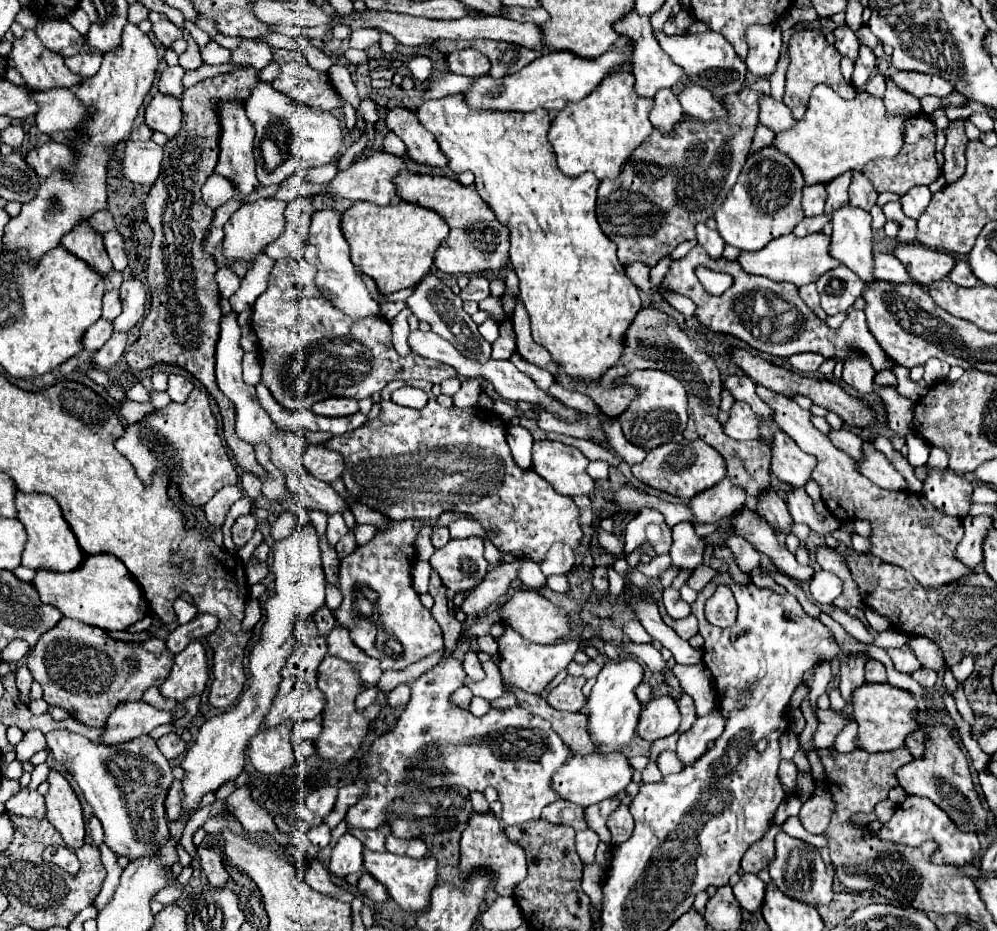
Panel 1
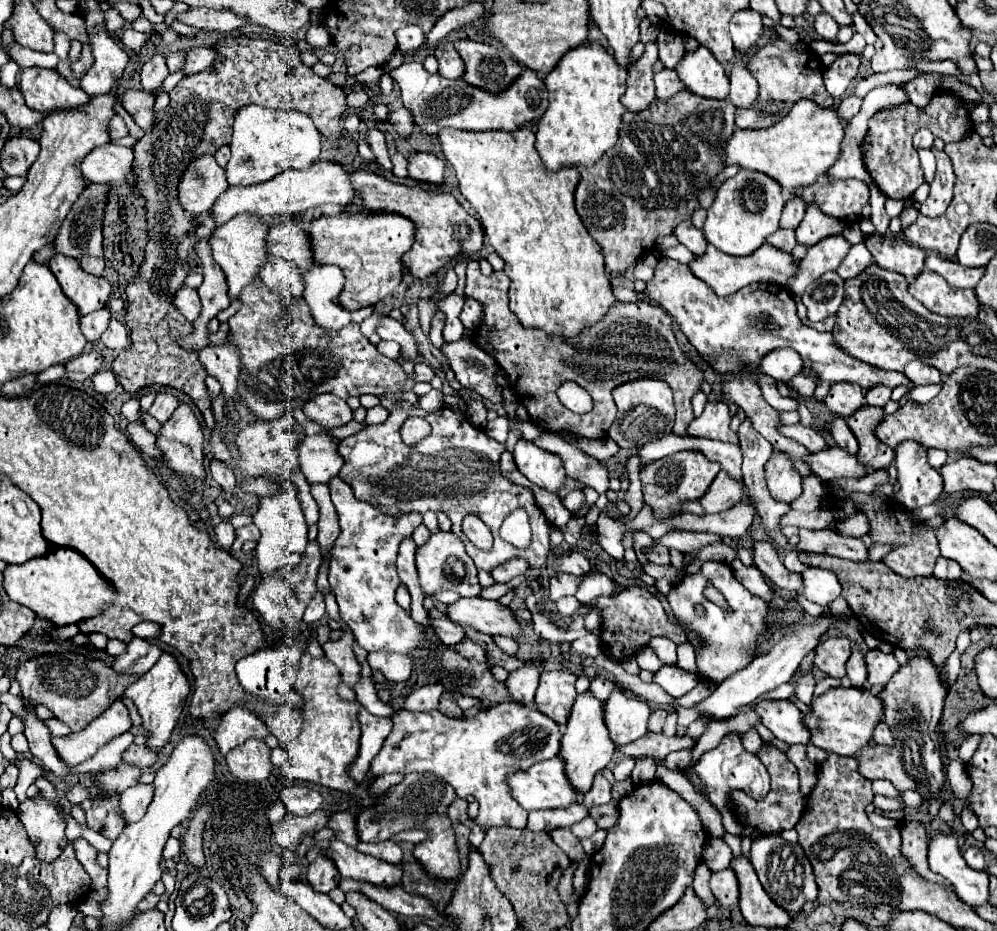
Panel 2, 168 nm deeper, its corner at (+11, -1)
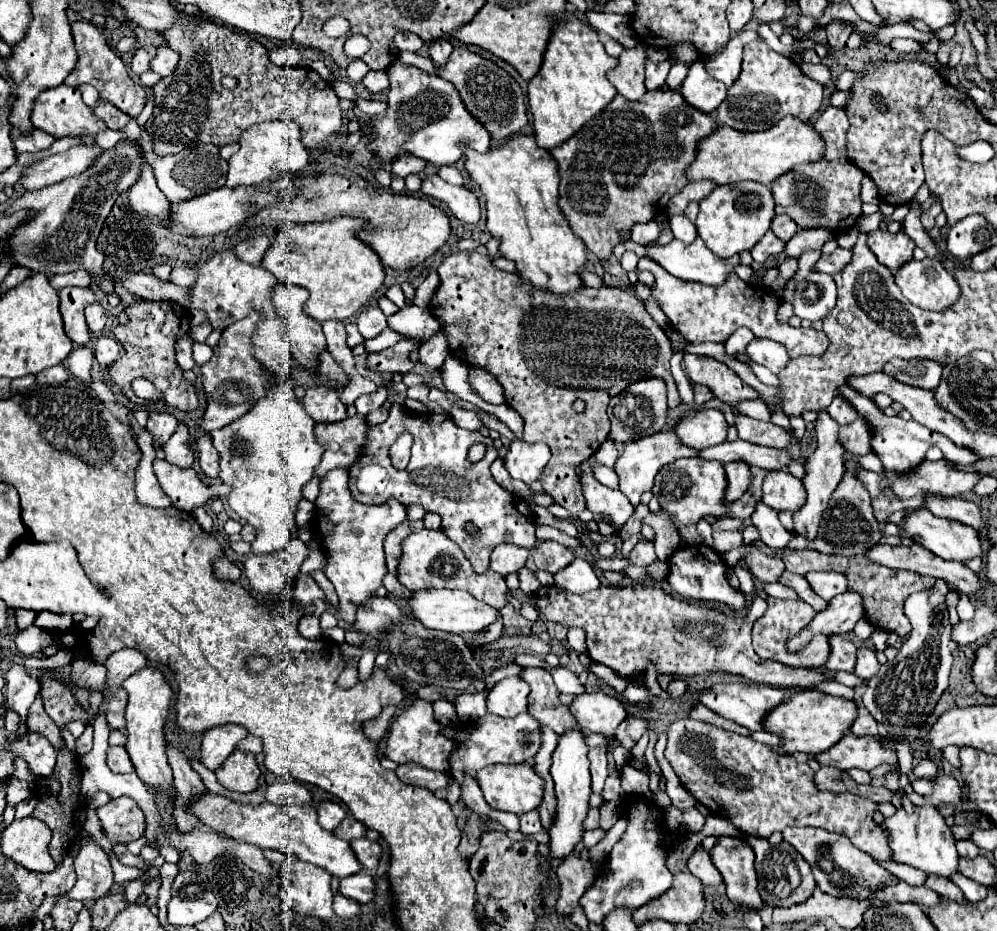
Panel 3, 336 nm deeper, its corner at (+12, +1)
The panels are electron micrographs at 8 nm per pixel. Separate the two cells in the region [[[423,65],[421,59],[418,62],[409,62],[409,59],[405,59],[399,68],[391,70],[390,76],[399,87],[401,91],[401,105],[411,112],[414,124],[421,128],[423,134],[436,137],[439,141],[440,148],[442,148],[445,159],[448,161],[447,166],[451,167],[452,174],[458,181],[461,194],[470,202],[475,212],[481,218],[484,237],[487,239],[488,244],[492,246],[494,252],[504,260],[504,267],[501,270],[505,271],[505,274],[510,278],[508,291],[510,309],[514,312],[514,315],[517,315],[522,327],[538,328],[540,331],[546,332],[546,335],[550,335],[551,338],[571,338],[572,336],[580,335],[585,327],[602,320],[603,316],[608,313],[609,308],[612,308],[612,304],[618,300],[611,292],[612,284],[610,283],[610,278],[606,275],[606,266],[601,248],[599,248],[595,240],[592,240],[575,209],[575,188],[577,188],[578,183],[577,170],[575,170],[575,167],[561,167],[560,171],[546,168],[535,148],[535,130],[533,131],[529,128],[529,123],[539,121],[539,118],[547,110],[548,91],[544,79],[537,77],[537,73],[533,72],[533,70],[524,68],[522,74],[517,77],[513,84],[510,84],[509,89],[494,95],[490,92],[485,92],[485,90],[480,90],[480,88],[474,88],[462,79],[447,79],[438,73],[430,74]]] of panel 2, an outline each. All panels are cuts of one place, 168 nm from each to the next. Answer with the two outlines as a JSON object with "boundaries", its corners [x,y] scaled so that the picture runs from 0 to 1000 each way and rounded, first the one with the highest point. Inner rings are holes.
{"boundaries":[[[[406,63],[400,73],[392,75],[391,82],[402,98],[402,113],[412,120],[415,133],[428,146],[438,147],[439,142],[447,136],[471,142],[516,142],[518,137],[541,130],[549,118],[550,98],[546,85],[539,83],[539,78],[531,73],[526,73],[511,96],[495,102],[475,95],[463,85],[431,79],[424,70],[422,63],[419,67]]],[[[531,135],[518,137],[516,142],[471,142],[447,136],[439,142],[437,149],[440,151],[441,159],[443,159],[446,171],[449,173],[448,178],[452,179],[453,187],[459,194],[462,208],[471,217],[482,234],[485,255],[488,257],[489,262],[493,264],[495,271],[506,279],[506,287],[503,290],[507,291],[507,294],[512,299],[510,313],[512,332],[516,335],[516,338],[519,338],[524,351],[540,352],[542,356],[548,357],[548,360],[552,360],[553,363],[573,363],[574,361],[582,360],[587,351],[604,344],[605,339],[610,336],[611,331],[614,331],[614,327],[620,322],[613,314],[614,305],[612,304],[612,299],[608,295],[608,286],[603,266],[601,266],[597,258],[594,258],[577,224],[577,202],[579,202],[580,197],[580,185],[577,179],[563,179],[562,184],[548,180],[537,159],[537,140],[533,140]]]]}

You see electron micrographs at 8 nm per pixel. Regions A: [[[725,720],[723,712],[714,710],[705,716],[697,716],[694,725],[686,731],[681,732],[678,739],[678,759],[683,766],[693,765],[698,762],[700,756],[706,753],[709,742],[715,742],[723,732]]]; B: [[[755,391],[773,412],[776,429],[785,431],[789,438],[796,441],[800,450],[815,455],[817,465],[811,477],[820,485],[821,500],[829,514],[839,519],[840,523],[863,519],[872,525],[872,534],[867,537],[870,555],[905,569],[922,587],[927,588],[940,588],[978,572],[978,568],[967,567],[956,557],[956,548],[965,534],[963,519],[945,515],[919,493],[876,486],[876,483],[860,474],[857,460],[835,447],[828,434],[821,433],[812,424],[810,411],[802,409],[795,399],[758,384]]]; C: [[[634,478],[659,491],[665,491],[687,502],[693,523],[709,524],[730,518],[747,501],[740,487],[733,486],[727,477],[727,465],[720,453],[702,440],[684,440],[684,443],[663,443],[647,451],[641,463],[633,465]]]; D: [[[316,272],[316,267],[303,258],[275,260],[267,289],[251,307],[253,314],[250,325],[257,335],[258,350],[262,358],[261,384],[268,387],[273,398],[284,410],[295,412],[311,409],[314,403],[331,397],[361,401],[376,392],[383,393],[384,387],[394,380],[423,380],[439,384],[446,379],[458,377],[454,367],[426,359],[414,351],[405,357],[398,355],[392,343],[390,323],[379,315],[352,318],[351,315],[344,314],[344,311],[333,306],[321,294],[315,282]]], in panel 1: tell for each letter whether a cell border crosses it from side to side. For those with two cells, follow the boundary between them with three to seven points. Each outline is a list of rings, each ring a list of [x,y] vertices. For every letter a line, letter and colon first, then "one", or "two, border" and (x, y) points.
A: one
B: one
C: two, border (726, 477), (724, 476), (715, 485), (695, 494), (687, 502)
D: one

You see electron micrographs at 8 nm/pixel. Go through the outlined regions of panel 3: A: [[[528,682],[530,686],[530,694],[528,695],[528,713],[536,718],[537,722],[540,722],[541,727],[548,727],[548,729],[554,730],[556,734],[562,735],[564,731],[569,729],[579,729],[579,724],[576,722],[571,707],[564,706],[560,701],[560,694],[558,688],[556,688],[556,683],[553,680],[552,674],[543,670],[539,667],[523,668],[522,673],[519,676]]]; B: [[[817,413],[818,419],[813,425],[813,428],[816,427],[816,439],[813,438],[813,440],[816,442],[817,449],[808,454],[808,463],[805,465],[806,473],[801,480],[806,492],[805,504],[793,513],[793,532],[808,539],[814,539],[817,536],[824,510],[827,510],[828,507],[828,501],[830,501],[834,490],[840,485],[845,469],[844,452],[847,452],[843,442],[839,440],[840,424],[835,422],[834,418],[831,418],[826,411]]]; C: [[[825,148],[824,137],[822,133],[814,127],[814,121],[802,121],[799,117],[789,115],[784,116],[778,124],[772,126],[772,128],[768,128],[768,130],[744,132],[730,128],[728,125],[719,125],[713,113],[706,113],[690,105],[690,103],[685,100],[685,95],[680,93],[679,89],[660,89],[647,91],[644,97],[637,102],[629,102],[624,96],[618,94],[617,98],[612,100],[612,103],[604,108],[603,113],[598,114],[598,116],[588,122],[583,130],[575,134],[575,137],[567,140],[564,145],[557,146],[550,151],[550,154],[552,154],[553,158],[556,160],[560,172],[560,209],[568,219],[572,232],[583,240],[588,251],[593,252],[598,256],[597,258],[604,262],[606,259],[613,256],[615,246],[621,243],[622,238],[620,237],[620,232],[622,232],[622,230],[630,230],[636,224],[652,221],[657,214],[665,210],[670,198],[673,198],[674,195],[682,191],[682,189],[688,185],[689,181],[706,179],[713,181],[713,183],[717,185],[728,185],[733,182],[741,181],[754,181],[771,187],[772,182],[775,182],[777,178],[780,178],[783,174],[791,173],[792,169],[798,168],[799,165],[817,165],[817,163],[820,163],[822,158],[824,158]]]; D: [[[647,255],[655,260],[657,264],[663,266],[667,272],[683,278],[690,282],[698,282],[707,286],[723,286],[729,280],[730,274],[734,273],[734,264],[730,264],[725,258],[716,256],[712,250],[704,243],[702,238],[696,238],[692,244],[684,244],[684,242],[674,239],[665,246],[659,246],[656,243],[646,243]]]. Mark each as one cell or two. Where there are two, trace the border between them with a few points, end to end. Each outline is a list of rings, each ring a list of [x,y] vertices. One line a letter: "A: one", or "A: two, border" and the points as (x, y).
A: one
B: one
C: two, border (719, 125), (698, 144), (695, 160), (686, 170), (689, 180)
D: one

